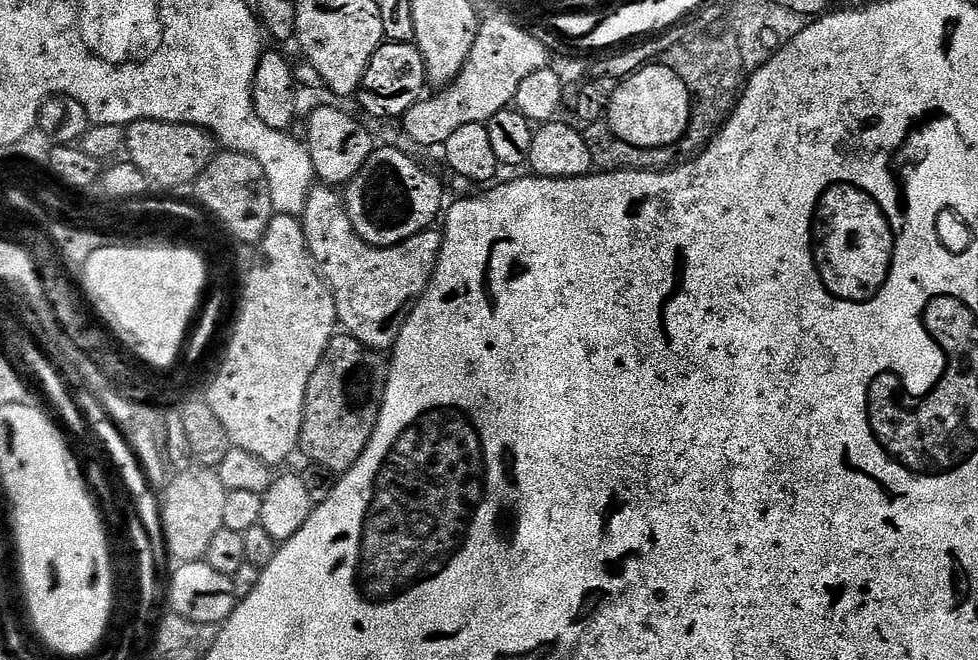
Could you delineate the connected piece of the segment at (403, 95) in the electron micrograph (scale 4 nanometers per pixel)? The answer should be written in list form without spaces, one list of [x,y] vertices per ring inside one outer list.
[[[385,42],[370,58],[366,74],[360,83],[360,91],[356,93],[355,103],[360,103],[364,112],[372,116],[403,117],[414,105],[419,103],[425,95],[426,73],[424,59],[415,43],[412,42]]]

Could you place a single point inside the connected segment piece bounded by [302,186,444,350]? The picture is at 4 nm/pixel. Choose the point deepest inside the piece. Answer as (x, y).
(370, 286)

